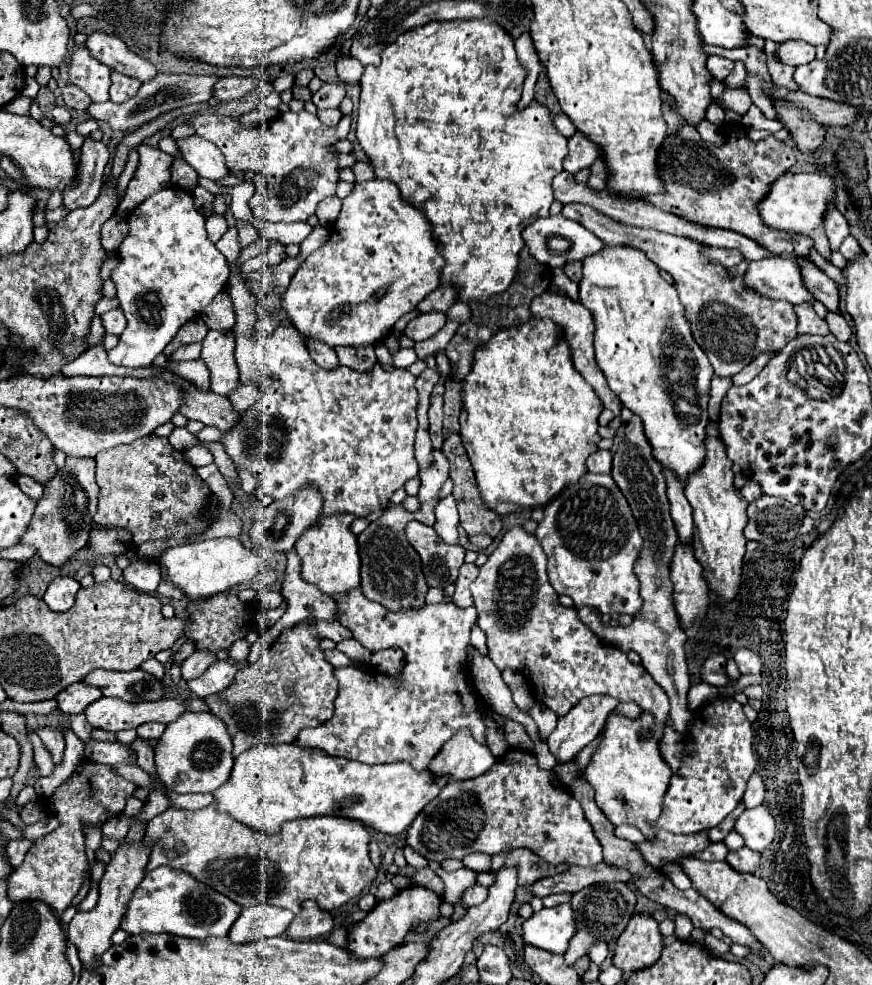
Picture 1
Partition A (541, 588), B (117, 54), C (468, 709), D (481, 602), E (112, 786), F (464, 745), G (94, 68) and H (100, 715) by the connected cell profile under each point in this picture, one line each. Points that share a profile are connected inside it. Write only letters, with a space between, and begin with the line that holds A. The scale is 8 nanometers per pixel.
A D
B
C
E
F
G
H

